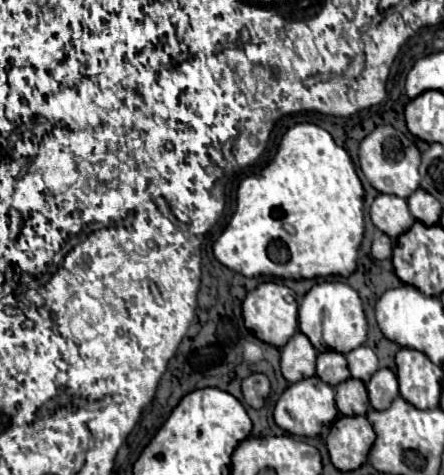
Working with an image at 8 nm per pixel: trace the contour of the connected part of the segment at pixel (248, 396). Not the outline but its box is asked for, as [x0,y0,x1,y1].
[243,373,269,409]

